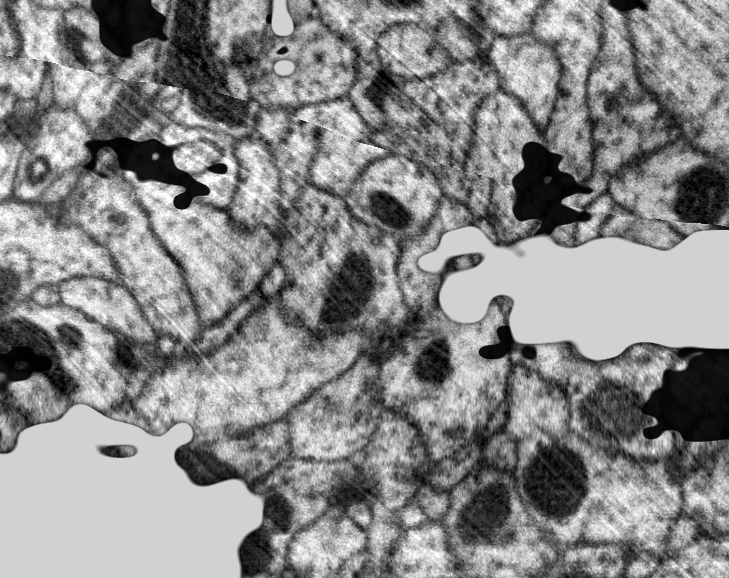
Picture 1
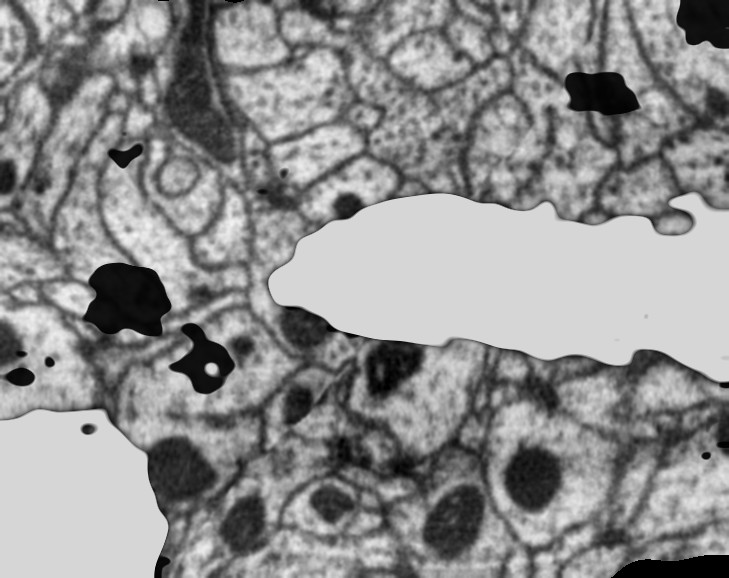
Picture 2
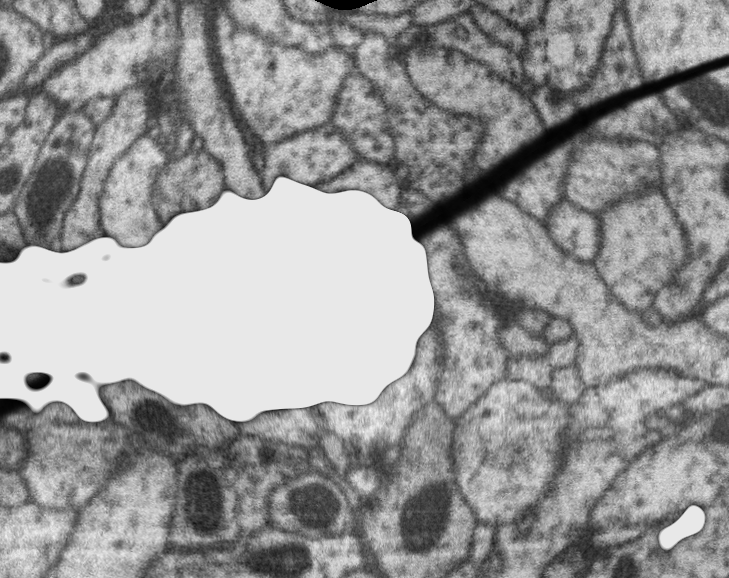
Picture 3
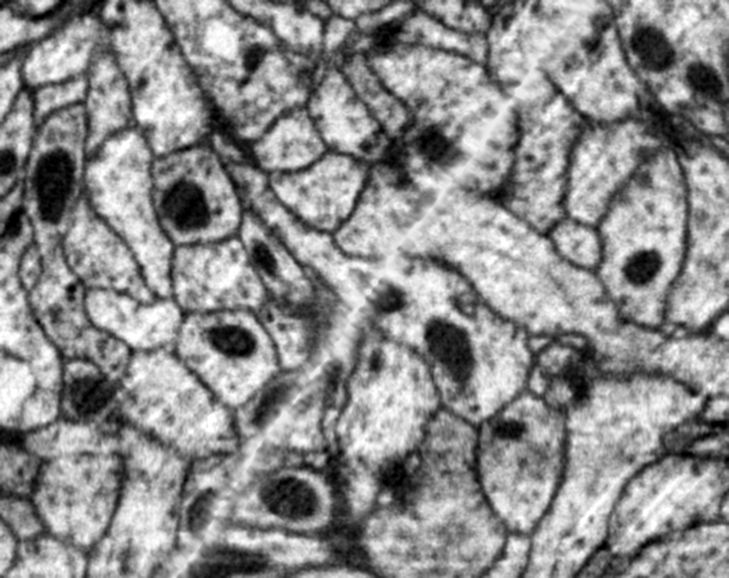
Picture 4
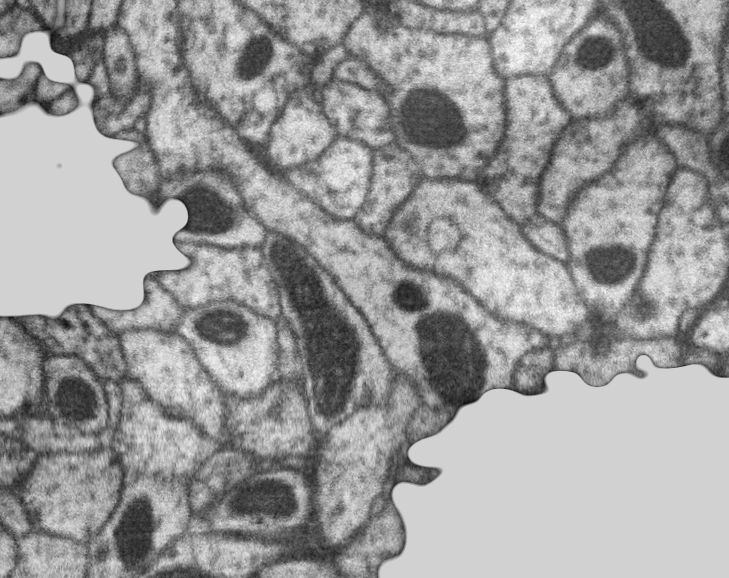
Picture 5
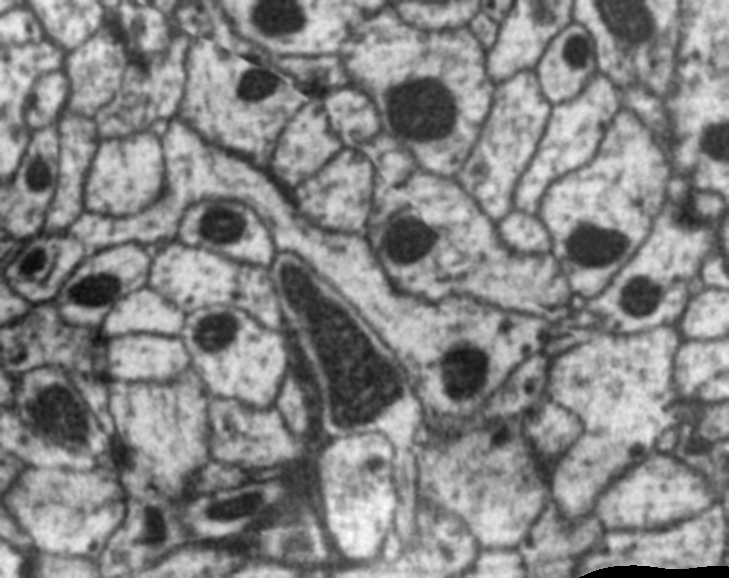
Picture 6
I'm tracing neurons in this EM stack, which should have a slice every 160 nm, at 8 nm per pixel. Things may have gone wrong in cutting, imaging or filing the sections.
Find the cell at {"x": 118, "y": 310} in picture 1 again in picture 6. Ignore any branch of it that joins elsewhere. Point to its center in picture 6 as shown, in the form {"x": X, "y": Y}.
{"x": 140, "y": 312}

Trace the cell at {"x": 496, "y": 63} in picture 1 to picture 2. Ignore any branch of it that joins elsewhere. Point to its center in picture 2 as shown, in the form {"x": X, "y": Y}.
{"x": 567, "y": 188}

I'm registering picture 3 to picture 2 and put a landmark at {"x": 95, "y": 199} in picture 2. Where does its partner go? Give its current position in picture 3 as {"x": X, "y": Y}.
{"x": 99, "y": 197}

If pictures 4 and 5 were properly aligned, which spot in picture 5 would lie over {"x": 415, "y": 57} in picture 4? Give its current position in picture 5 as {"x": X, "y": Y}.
{"x": 418, "y": 42}

